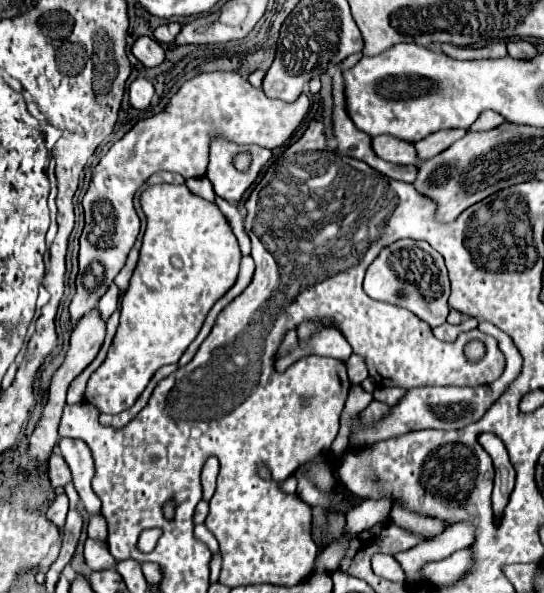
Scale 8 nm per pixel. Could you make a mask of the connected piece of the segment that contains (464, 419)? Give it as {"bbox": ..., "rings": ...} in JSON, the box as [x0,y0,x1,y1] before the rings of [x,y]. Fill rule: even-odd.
{"bbox":[349,321,523,447],"rings":[[[487,321],[479,323],[477,328],[499,341],[499,347],[503,349],[505,359],[507,359],[505,373],[495,383],[491,383],[487,387],[419,387],[419,389],[411,389],[411,391],[407,391],[407,397],[401,399],[401,403],[391,409],[391,415],[385,421],[379,421],[375,427],[359,429],[357,427],[359,419],[355,419],[351,425],[351,435],[349,435],[351,445],[361,447],[361,445],[375,443],[381,439],[399,437],[409,431],[419,431],[419,429],[423,429],[423,423],[427,423],[427,429],[463,429],[475,421],[479,421],[487,413],[487,409],[503,395],[503,391],[507,391],[507,387],[515,381],[515,377],[519,377],[523,359],[519,355],[519,349],[515,347],[513,339],[505,331],[499,331],[495,325]]]}

